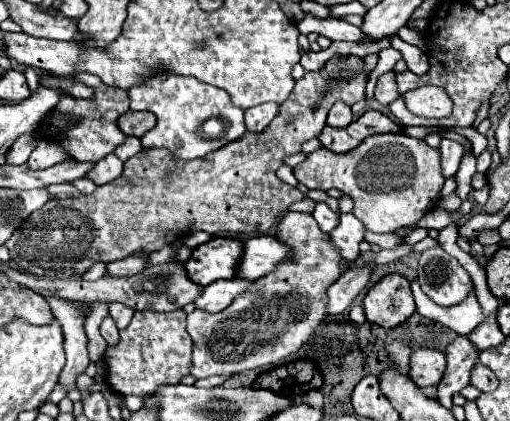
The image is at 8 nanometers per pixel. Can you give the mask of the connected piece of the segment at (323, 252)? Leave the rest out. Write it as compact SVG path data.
M287 212L277 226L277 238L293 248L293 258L281 262L271 274L259 278L249 292L237 296L229 308L219 314L209 314L203 310L193 310L187 316L187 332L193 340L193 358L189 372L195 378L209 378L209 376L233 376L245 370L259 368L263 364L273 364L289 354L297 352L313 334L317 324L325 318L327 296L325 290L331 282L335 282L339 272L341 256L329 244L329 236L319 230L315 218L305 212Z

